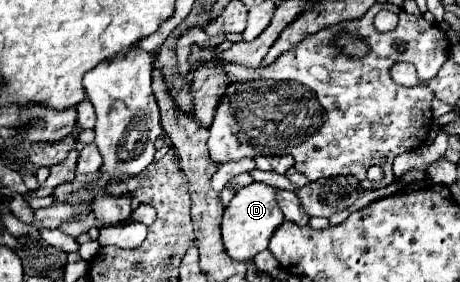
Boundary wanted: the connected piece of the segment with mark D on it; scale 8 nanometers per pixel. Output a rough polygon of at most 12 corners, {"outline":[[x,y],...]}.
{"outline":[[253,182],[225,208],[233,260],[267,250],[285,222],[275,188]]}

